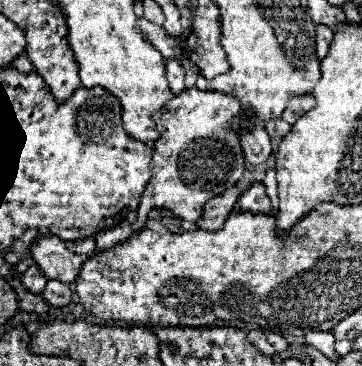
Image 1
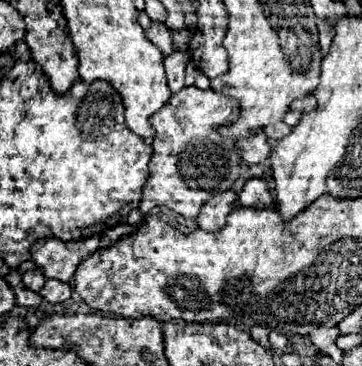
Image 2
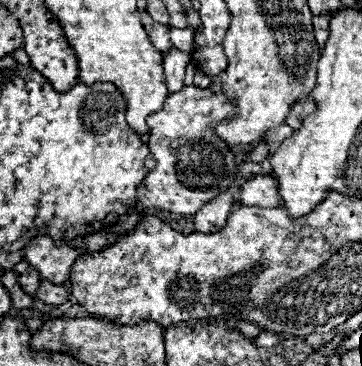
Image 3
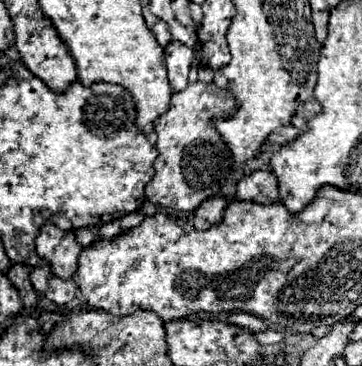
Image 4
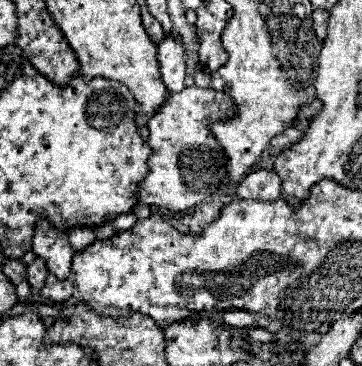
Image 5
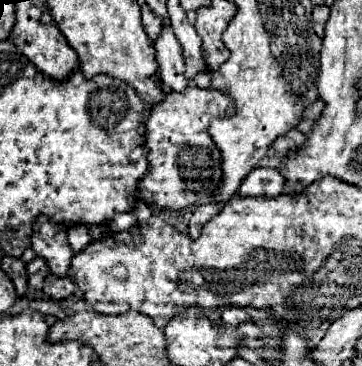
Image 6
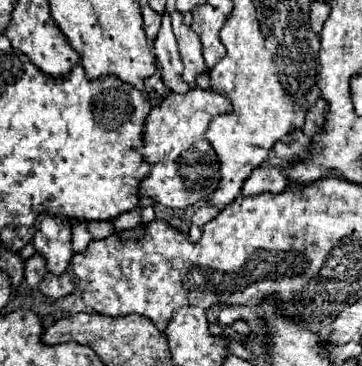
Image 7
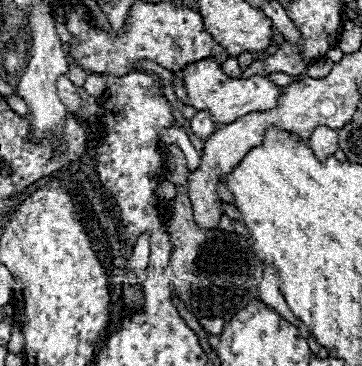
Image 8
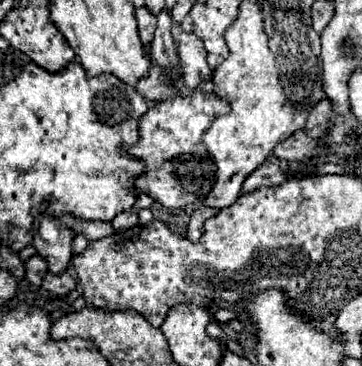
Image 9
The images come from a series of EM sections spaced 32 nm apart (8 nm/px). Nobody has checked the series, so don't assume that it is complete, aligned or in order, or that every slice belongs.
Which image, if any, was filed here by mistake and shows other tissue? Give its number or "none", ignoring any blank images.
8

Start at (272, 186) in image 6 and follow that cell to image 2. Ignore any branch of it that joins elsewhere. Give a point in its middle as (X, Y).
(255, 194)

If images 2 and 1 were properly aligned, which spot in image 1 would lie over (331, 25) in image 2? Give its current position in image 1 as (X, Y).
(328, 25)

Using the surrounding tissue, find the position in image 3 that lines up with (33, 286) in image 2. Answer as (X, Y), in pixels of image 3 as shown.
(28, 289)

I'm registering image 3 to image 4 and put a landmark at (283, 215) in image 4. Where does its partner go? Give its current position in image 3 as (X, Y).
(288, 216)

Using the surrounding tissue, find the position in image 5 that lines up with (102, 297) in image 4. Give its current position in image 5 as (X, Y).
(100, 300)

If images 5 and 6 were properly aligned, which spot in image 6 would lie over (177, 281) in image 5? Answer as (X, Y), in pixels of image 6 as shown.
(177, 281)

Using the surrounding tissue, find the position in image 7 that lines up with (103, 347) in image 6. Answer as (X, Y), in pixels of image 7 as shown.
(103, 351)

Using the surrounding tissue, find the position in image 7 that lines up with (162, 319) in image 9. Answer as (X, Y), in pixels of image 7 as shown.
(165, 322)

